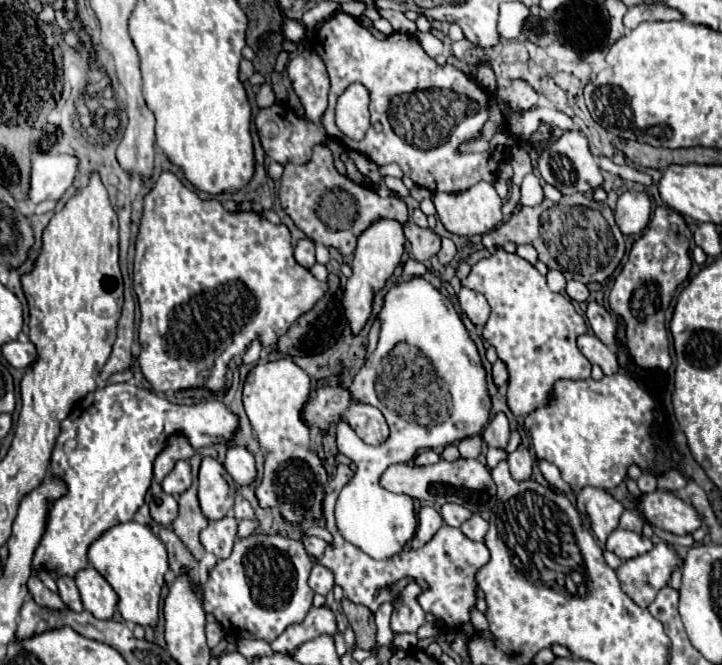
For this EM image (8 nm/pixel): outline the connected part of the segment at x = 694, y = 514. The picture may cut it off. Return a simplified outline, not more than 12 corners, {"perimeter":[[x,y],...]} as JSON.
{"perimeter":[[655,490],[635,504],[653,526],[677,536],[703,524],[701,512]]}

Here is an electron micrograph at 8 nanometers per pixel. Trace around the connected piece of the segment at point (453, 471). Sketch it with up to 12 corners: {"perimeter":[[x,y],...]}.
{"perimeter":[[477,460],[393,464],[381,486],[487,512],[495,482]]}

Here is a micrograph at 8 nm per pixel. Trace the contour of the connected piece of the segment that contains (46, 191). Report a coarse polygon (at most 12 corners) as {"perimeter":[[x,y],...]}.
{"perimeter":[[35,154],[27,200],[59,200],[73,184],[75,156]]}

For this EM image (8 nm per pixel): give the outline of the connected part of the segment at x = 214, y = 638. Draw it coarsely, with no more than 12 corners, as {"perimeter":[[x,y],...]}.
{"perimeter":[[217,620],[205,626],[207,644],[215,648],[223,638],[223,628]]}

